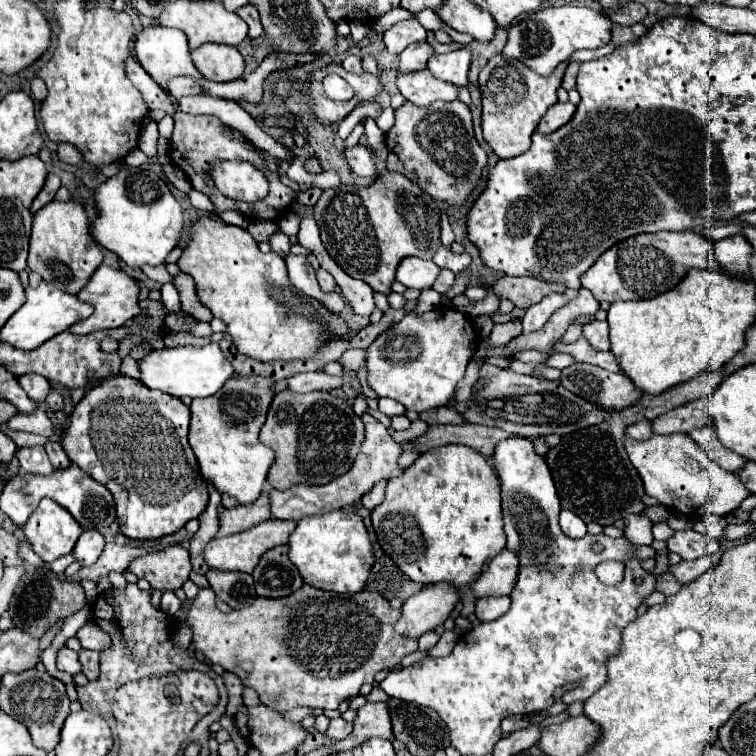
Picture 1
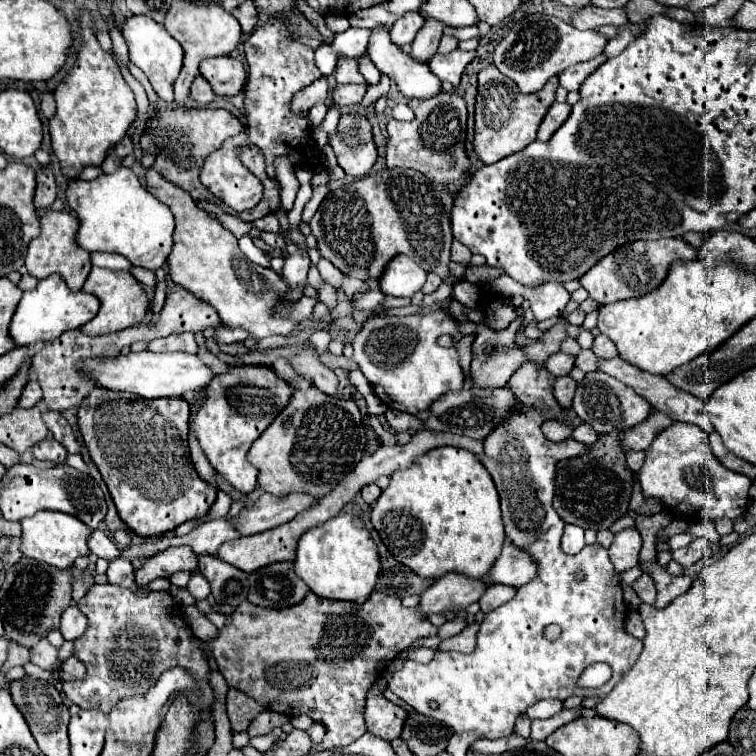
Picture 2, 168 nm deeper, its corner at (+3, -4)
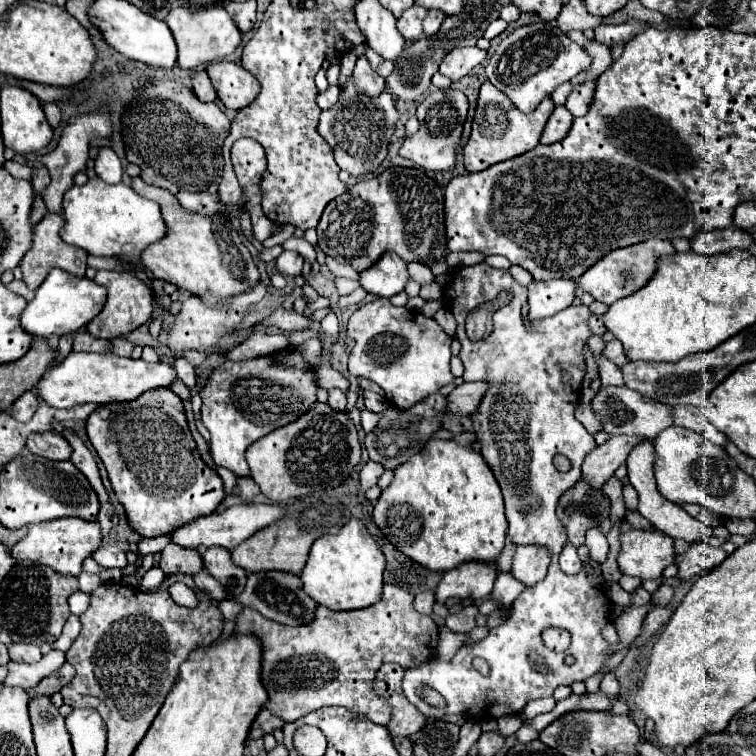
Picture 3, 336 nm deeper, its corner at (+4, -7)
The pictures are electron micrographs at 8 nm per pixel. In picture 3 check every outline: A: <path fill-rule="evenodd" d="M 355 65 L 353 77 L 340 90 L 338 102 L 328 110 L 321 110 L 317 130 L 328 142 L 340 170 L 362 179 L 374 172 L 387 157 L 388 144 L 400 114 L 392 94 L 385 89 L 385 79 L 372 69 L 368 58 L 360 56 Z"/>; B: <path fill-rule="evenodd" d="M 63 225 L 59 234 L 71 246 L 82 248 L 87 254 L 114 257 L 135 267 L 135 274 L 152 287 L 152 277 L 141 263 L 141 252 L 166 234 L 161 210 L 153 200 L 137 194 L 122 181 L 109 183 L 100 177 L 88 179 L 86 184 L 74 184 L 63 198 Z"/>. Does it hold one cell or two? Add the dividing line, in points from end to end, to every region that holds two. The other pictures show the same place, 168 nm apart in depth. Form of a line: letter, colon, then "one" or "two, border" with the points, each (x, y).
A: two, border (353, 77), (356, 88), (361, 93), (370, 97), (377, 96), (384, 87)
B: one

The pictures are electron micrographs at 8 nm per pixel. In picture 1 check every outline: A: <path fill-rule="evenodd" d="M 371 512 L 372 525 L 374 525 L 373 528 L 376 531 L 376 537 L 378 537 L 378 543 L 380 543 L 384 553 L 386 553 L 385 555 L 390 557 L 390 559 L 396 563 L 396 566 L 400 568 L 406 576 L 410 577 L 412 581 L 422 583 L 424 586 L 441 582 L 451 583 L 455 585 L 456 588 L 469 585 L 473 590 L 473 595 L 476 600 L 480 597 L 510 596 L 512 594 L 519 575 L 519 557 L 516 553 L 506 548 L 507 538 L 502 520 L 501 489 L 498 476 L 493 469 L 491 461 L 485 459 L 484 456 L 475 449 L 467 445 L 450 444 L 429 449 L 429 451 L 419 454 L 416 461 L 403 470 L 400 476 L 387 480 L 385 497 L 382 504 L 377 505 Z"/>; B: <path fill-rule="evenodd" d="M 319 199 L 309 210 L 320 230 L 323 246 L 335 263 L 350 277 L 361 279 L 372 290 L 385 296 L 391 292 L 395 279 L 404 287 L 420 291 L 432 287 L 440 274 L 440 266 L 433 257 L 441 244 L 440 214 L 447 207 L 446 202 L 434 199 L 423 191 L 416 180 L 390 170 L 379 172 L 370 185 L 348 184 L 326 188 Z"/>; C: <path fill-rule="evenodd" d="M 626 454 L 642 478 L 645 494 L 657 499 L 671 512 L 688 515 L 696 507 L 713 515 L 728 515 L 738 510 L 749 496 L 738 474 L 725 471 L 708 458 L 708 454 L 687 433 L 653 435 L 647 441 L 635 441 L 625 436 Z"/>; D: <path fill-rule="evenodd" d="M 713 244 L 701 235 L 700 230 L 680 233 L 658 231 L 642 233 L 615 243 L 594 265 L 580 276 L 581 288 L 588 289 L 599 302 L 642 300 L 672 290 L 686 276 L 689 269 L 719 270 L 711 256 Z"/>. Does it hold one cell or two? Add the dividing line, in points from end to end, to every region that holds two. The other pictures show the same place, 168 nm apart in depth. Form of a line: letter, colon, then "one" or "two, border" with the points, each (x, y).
A: two, border (505, 548), (486, 564), (485, 569), (470, 585)
B: two, border (432, 260), (420, 256), (406, 256), (395, 268), (395, 278)
C: one
D: one

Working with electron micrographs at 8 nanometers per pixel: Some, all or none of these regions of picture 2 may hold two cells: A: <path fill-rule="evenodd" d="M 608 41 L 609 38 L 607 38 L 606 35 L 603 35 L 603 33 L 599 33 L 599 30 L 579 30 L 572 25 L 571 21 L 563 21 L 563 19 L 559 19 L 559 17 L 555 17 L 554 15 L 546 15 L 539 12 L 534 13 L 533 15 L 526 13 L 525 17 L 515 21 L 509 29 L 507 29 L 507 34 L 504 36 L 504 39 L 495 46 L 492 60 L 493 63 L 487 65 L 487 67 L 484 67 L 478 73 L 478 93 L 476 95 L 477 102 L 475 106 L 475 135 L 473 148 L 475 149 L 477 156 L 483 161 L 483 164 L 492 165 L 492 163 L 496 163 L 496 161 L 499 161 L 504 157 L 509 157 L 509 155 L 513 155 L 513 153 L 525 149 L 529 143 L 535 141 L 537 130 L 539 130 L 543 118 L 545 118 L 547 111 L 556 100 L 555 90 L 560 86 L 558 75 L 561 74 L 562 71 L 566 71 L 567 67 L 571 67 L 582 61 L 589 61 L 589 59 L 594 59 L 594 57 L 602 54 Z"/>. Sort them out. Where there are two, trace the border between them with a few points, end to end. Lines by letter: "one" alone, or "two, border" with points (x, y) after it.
A: two, border (492, 64), (523, 93), (539, 90), (553, 75), (557, 76)

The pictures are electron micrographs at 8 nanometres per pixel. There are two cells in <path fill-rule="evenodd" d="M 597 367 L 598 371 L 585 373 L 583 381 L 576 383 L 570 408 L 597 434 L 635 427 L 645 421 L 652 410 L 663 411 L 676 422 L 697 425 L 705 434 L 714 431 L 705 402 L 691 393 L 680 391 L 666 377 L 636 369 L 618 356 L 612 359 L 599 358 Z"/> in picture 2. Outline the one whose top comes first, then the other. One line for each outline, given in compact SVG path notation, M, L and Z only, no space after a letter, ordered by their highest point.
M618 356L612 359L599 358L597 367L599 368L599 372L607 373L607 375L615 377L615 379L624 383L624 385L633 388L637 395L640 395L640 397L643 397L643 399L646 399L652 405L652 410L663 411L663 413L667 413L676 422L697 425L705 434L714 431L714 426L712 426L709 419L705 402L691 395L691 393L680 391L670 381L667 381L666 377L659 377L659 375L652 375L652 373L636 369L634 365L627 363L627 361Z
M598 370L585 373L583 381L576 383L570 410L584 423L591 425L597 434L602 434L614 431L614 429L630 429L642 423L652 412L652 405L637 395L633 388Z

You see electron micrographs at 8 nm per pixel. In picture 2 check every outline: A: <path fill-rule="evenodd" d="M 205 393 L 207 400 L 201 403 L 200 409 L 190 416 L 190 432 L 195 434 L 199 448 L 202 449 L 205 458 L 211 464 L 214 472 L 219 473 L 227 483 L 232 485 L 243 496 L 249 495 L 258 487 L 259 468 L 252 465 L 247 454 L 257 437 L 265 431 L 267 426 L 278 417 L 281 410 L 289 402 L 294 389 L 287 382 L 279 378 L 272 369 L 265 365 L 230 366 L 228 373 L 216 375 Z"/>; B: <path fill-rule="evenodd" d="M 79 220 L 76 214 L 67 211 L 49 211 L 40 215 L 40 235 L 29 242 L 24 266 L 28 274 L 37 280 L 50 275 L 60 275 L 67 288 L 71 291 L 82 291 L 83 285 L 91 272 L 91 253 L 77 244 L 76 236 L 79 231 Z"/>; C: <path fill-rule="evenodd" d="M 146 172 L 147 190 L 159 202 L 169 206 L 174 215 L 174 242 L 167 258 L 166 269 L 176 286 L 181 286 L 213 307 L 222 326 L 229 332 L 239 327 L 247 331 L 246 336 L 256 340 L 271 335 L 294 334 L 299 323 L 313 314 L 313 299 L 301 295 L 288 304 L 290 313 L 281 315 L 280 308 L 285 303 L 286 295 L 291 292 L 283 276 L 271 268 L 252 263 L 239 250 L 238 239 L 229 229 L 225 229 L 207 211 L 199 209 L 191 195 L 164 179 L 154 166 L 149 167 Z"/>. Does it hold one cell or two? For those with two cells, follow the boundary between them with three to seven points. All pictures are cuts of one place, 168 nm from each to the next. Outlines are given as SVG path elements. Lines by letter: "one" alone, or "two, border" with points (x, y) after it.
A: one
B: one
C: one

